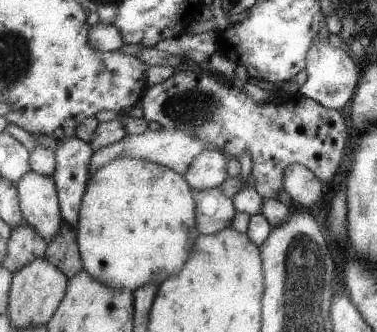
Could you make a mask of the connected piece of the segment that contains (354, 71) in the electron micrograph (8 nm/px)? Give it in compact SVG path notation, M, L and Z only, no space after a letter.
M316 39L310 47L309 54L306 55L305 69L308 79L297 92L302 97L310 97L316 103L321 103L322 106L333 110L342 109L352 99L352 93L358 85L358 67L346 51Z

